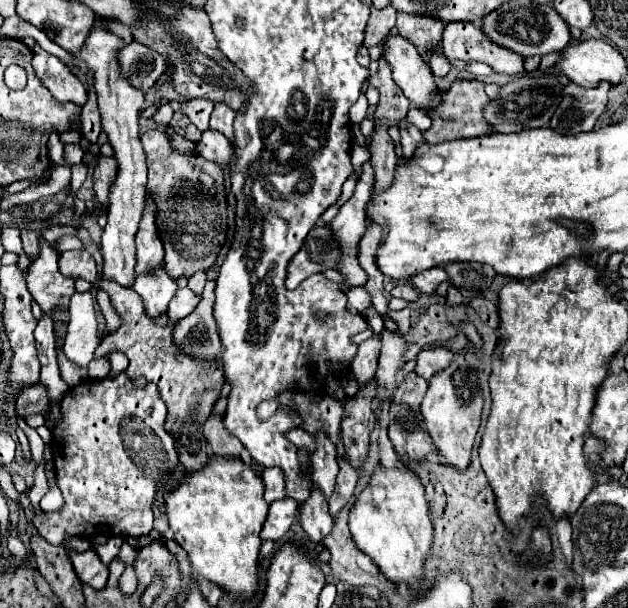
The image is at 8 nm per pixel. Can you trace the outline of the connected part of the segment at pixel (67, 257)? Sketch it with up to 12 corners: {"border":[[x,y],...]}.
{"border":[[87,250],[59,254],[59,270],[73,280],[99,282]]}

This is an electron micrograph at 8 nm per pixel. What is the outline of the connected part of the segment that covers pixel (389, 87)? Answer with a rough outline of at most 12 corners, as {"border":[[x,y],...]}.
{"border":[[383,58],[369,86],[381,92],[375,120],[399,126],[409,100]]}

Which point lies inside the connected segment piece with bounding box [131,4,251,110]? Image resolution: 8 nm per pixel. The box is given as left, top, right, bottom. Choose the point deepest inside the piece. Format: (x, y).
(201, 71)

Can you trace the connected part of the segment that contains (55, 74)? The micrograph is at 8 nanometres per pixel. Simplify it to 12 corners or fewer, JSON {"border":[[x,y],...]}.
{"border":[[33,46],[33,70],[59,100],[83,106],[87,90],[59,58]]}

